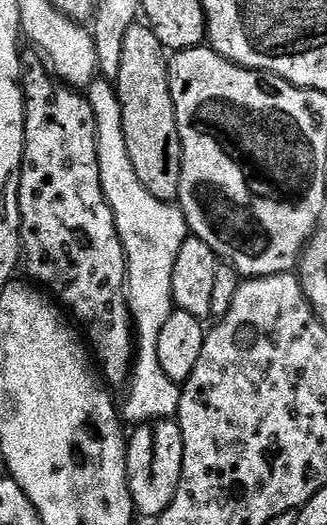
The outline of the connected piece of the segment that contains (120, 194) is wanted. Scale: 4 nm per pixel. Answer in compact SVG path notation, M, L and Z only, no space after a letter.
M97 78L88 85L86 95L96 115L96 149L98 150L98 170L104 191L104 200L114 214L116 229L128 259L128 309L132 311L134 329L134 359L132 374L126 385L128 397L122 400L122 416L129 425L139 426L158 420L175 417L180 411L181 385L166 378L166 370L162 370L162 362L158 362L158 334L162 334L162 326L166 326L166 318L174 310L172 303L172 283L174 282L174 262L178 262L178 250L182 250L182 242L189 236L188 223L184 212L175 203L154 198L142 182L138 182L138 174L134 174L134 162L130 162L130 154L126 154L126 134L122 130L122 106L118 102L116 85L111 79Z

